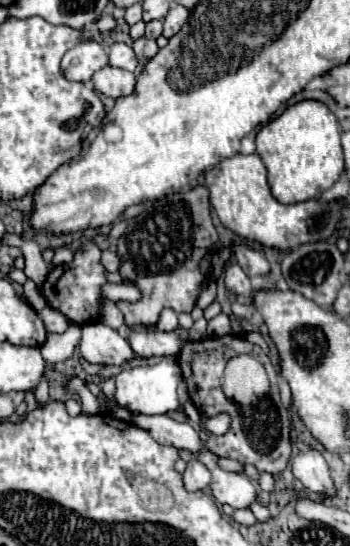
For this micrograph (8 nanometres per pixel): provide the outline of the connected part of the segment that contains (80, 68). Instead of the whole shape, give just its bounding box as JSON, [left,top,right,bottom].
[62,41,108,81]

